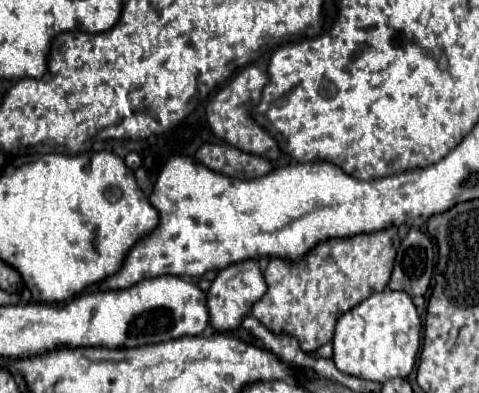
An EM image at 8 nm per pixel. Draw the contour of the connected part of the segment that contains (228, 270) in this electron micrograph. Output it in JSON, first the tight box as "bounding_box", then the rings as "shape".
{"bounding_box":[208,258,266,332],"shape":[[[250,258],[250,260],[242,260],[236,264],[226,266],[224,270],[218,272],[216,280],[212,282],[210,290],[208,290],[208,310],[210,310],[210,324],[224,332],[224,330],[232,330],[236,328],[242,318],[250,312],[252,304],[262,298],[262,294],[266,292],[266,282],[260,270],[260,260],[258,258]]]}

